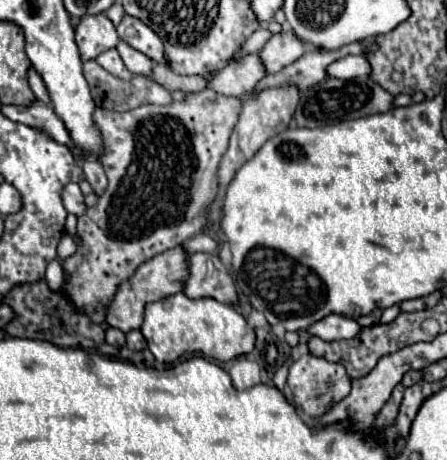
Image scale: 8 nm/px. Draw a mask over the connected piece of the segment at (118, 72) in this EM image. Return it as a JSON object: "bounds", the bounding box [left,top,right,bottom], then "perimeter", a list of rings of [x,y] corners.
{"bounds":[96,48,132,80],"perimeter":[[[114,48],[102,52],[102,54],[96,58],[96,62],[98,62],[104,70],[108,70],[112,76],[116,76],[116,78],[122,78],[122,80],[130,80],[130,78],[132,78],[132,74],[126,70],[126,66],[124,66],[118,50],[114,50]]]}

